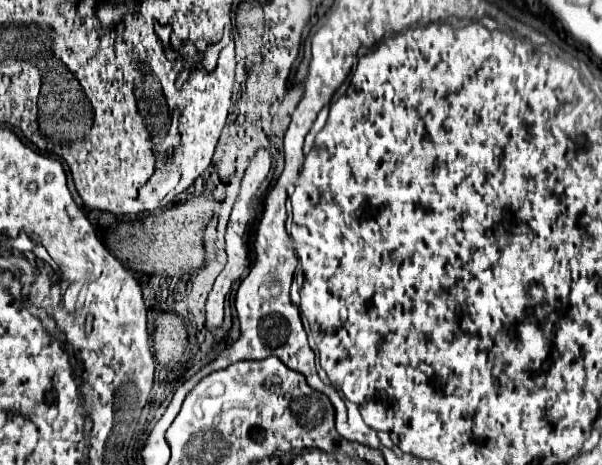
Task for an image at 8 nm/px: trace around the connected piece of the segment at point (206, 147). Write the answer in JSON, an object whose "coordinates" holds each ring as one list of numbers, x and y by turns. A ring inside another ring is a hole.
{"coordinates":[[231,44,219,52,219,62,215,66,215,70,207,72,203,66,197,66,191,70,189,80,185,82,185,90,177,90,175,96,169,98,171,108,179,108,181,110,181,118,179,118,179,132,181,132,181,142,173,148,173,160,179,168,179,174,183,176,183,180,187,182,185,176,201,176,205,172,205,168,211,164,211,156,215,150,215,144,219,140,219,134,225,126,227,120,227,112,231,106,231,88,233,88,233,56,231,54]]}

